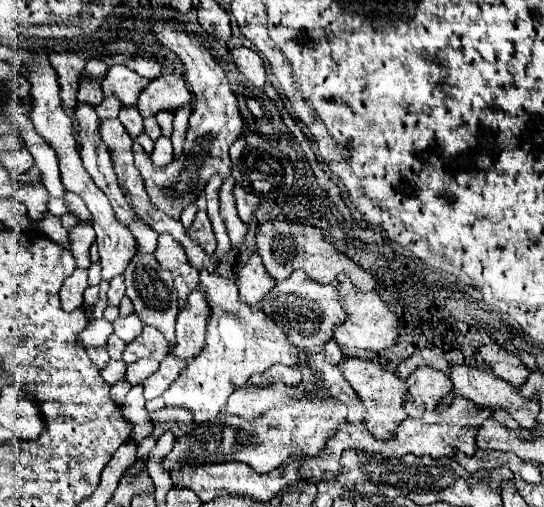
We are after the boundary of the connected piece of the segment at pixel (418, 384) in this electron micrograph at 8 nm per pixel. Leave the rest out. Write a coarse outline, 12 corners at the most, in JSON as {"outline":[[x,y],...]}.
{"outline":[[418,366],[406,380],[406,408],[436,410],[450,378]]}

